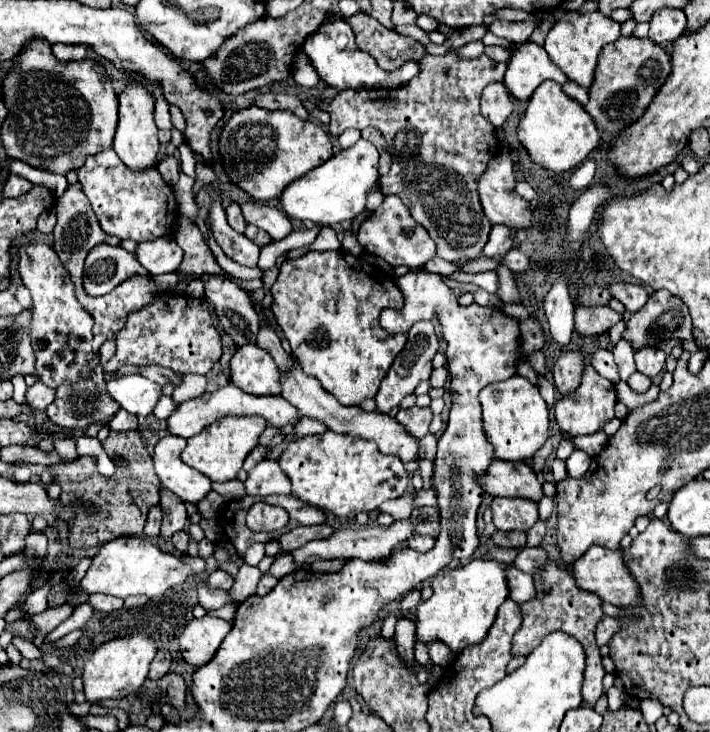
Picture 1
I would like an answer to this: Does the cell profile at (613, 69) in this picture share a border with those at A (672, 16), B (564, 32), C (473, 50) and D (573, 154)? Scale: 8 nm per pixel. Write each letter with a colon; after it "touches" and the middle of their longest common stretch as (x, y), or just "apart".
A: touches (657, 43)
B: touches (597, 61)
C: apart
D: touches (592, 118)

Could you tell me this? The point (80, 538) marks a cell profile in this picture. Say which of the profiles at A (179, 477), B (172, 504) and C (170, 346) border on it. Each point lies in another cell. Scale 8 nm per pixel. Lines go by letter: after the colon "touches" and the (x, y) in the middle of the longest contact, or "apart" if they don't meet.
A: touches (156, 473)
B: touches (159, 496)
C: apart

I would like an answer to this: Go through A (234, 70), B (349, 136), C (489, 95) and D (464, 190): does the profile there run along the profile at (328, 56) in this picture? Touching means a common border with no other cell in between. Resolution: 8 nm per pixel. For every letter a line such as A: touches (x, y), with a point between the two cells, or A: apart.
A: touches (311, 34)
B: apart
C: apart
D: touches (384, 87)

